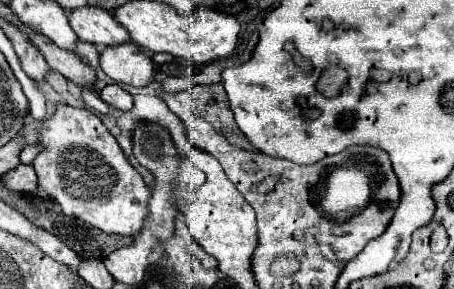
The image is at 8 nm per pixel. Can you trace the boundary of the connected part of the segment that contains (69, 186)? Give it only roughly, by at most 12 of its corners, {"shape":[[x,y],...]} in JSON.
{"shape":[[59,105],[33,161],[65,215],[131,237],[151,191],[95,113]]}

